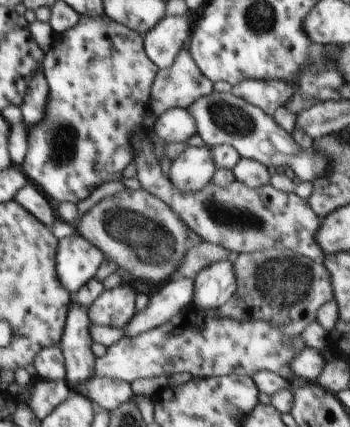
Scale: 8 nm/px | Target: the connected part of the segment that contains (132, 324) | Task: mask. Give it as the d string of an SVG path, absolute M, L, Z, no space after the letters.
M181 278L169 280L148 301L144 310L136 312L124 327L124 337L132 338L150 329L163 325L169 318L175 317L181 309L192 305L194 299L194 279Z

